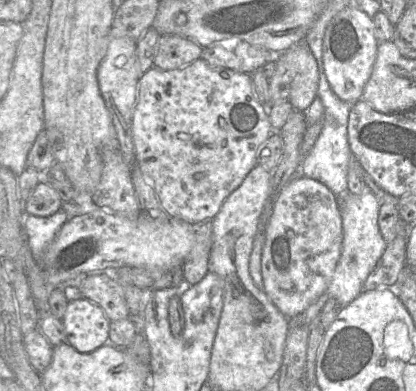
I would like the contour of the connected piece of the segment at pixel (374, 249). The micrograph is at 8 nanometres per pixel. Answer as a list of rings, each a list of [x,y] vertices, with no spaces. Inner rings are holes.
[[[369,189],[360,195],[345,193],[339,197],[339,209],[342,217],[343,241],[340,258],[336,264],[326,291],[320,295],[302,313],[289,319],[289,328],[308,326],[321,312],[328,299],[335,299],[340,306],[353,301],[361,292],[363,284],[384,253],[386,243],[378,227],[380,197]]]

